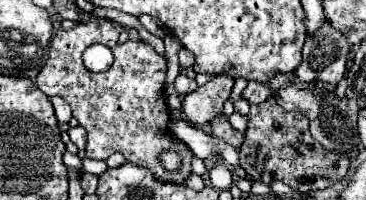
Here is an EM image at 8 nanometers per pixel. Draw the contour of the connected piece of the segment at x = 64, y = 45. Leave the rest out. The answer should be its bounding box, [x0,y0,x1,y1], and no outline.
[35,19,191,183]

